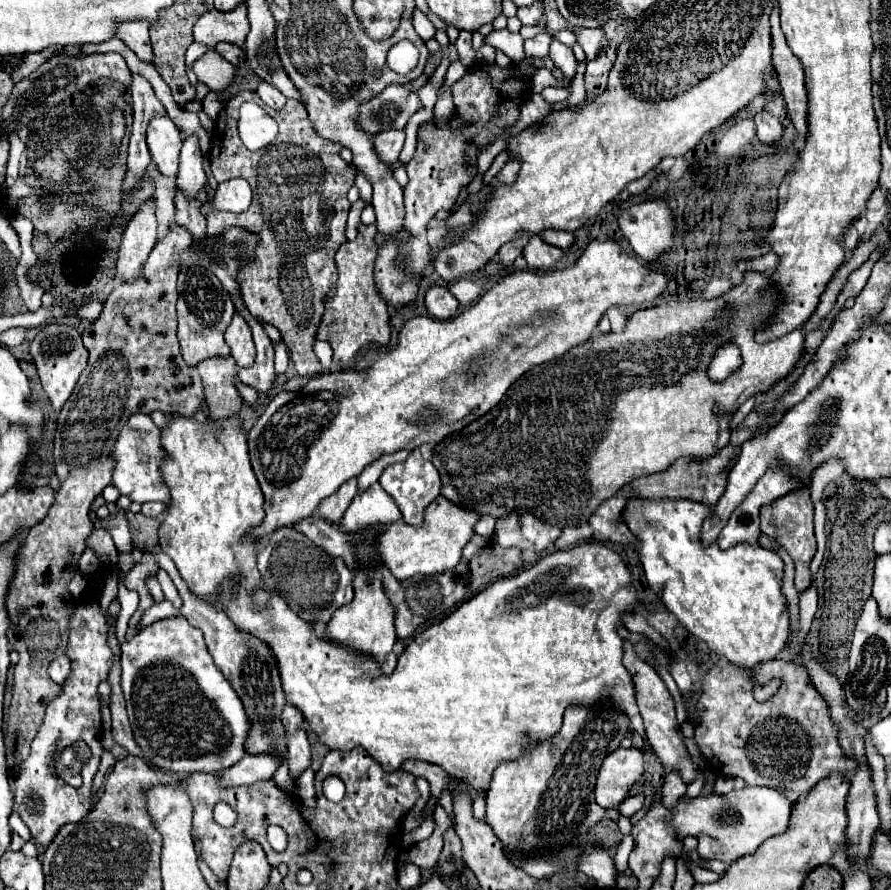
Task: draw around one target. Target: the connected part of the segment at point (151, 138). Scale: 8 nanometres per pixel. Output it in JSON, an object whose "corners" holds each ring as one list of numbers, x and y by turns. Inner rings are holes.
{"corners":[[154,116,148,124,148,148,152,160,164,176,178,174,178,154,182,148,182,136,176,124,168,116]]}

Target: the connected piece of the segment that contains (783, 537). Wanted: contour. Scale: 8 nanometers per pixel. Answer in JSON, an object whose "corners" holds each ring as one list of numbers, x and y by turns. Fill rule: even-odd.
{"corners":[[808,486,796,488,796,490,788,492,786,496,774,500,770,506,762,506,762,510,760,510,760,528,762,528,762,532,768,534,770,538,776,538,786,548,790,558,794,560,794,566,796,566,794,584,796,584,798,592,804,592,810,586,810,568,808,566,810,566,810,560,816,552,812,518,814,518,814,504,810,500]]}

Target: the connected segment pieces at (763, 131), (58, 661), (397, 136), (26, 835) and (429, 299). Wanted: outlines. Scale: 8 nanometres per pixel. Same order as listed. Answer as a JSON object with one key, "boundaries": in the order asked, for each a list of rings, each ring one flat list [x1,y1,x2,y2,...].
{"boundaries":[[[760,112,760,114,756,114,754,122,756,122,756,130,758,130,760,142,770,144,770,146,780,144,782,134,784,134,784,128,782,128,782,124,780,124,778,118,770,116,768,112]],[[58,656,58,658,54,658,54,660,50,662,50,666,48,666,48,674,50,674,50,678,52,678,56,684,66,682,66,678,68,678,68,674,70,674,70,660,68,660,68,656]],[[384,130,374,140,378,154,382,154,382,158,390,164,394,164,398,160,402,144,404,144,404,130]],[[14,810,9,817,9,825,16,834,20,834,24,840,30,840,30,830,28,830,28,826,24,824,22,818,20,818,20,814]],[[430,286,424,302,426,302,426,310,438,320,452,318,458,312,458,300,444,286]]]}

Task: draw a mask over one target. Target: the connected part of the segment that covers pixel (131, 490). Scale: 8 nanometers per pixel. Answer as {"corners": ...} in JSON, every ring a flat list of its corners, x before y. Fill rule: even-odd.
{"corners":[[132,414,118,436,110,458,114,460,114,474,112,484,120,490,120,494,128,496,132,502,150,502,158,500,168,504,170,492,160,476,160,460,162,460,162,446,160,446,160,428,150,420,148,414]]}

